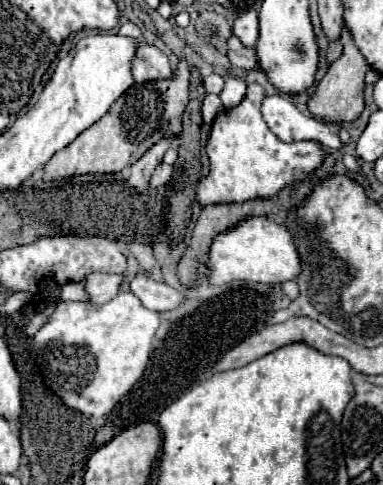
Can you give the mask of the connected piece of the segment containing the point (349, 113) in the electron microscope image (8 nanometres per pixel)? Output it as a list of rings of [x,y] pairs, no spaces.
[[[343,29],[341,45],[343,45],[343,55],[327,69],[325,77],[317,83],[315,93],[307,101],[307,107],[309,107],[311,115],[317,117],[323,123],[351,123],[363,111],[363,89],[365,89],[363,77],[367,73],[367,61],[359,53],[359,49],[353,43],[347,29]]]

